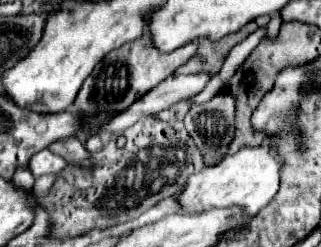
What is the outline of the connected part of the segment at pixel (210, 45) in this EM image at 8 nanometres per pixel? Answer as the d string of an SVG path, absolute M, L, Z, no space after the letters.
M248 23L246 29L242 29L240 33L234 33L234 35L228 35L220 41L208 41L208 39L200 39L200 45L198 45L198 51L196 55L184 63L180 69L176 69L174 75L180 75L180 73L200 73L200 71L206 71L206 73L212 73L216 75L218 69L222 67L228 51L240 41L240 37L244 37L244 31L246 35L250 35L252 31L256 29L256 23Z

